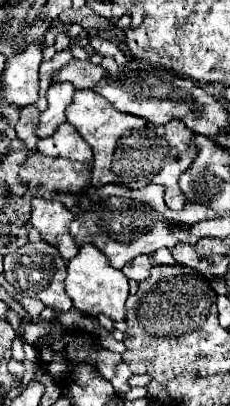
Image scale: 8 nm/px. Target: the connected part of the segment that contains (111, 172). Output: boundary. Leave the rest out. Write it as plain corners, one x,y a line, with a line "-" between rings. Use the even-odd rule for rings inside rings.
90,89
74,93
74,101
66,109
66,119
78,129
94,151
90,181
94,187
114,183
128,189
140,189
148,183
160,183
166,187
164,201
168,209
178,211
184,207
186,197
178,187
178,177
194,161
196,147
190,143
194,133
180,119
172,119
166,125
146,123
142,117
126,115
116,107
110,107
110,101

